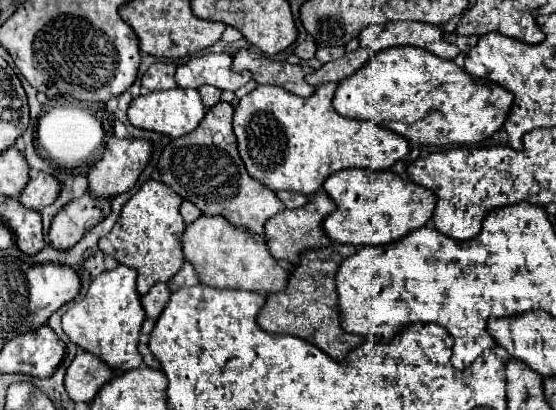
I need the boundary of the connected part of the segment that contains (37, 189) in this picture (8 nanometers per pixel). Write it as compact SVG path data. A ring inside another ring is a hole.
M39 171L29 179L17 201L29 209L41 209L45 205L51 205L57 199L59 191L61 191L59 181L53 175Z

